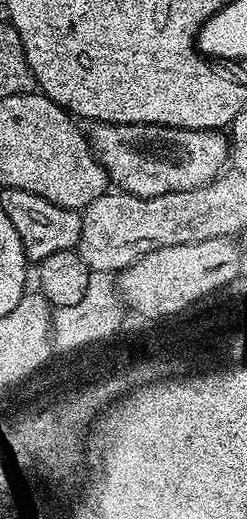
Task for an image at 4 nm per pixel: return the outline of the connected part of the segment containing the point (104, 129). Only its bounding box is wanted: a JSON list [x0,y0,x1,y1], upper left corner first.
[86,122,229,198]

